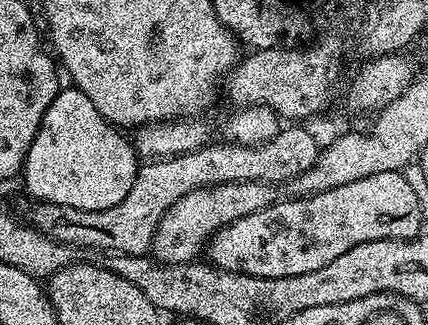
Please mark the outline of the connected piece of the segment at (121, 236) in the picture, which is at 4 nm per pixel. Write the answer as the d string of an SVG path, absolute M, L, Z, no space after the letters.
M303 125L289 126L292 126L289 130L281 129L269 142L258 146L205 144L189 154L149 161L137 169L130 192L126 192L126 196L122 196L122 200L110 208L83 210L70 208L66 204L33 201L26 215L27 221L38 232L62 244L77 248L89 246L99 252L148 254L162 216L166 216L168 209L191 190L201 190L203 186L217 186L223 182L287 184L309 170L320 156L321 143L316 143L315 136L300 127Z

